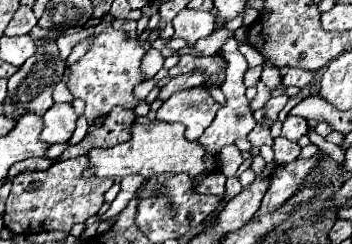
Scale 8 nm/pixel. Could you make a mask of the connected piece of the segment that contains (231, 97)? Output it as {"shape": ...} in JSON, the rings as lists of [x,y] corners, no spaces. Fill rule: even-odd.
{"shape":[[[228,37],[228,39],[226,39],[226,43],[224,43],[224,47],[222,47],[222,55],[224,55],[224,59],[228,61],[226,79],[224,79],[224,83],[222,83],[222,87],[220,87],[220,89],[224,91],[224,95],[226,95],[226,103],[220,107],[220,111],[216,113],[214,121],[210,123],[210,127],[208,127],[208,129],[202,133],[202,137],[198,139],[200,145],[206,145],[206,155],[208,155],[208,157],[218,155],[222,147],[232,145],[238,137],[246,137],[246,135],[256,127],[256,121],[254,121],[254,117],[252,117],[252,109],[250,109],[250,105],[248,105],[248,101],[246,101],[246,95],[244,95],[244,93],[246,93],[246,87],[244,87],[244,83],[242,83],[242,77],[244,77],[244,71],[248,69],[248,63],[246,63],[244,55],[238,51],[238,41],[236,41],[234,37]]]}

